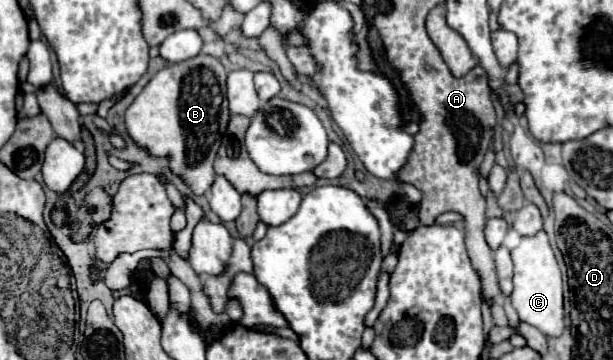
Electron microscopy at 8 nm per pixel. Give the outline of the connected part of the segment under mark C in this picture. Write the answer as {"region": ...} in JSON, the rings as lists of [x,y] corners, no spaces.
{"region":[[[538,231],[534,237],[522,237],[520,245],[512,249],[512,261],[514,261],[514,291],[510,297],[520,319],[544,331],[544,335],[548,337],[560,337],[566,327],[564,297],[562,297],[564,289],[560,267],[550,247],[548,235],[544,231]]]}

